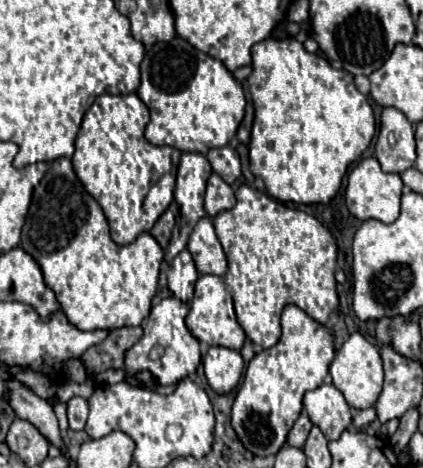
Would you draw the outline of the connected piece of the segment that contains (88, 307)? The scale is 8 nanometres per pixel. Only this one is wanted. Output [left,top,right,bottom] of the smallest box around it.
[20,159,164,331]

